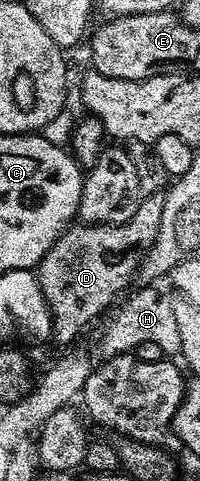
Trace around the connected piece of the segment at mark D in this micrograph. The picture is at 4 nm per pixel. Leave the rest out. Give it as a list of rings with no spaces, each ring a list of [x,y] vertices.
[[[146,195],[139,210],[122,224],[74,222],[62,232],[35,269],[43,298],[53,315],[52,339],[69,344],[129,283],[142,263],[143,252],[157,243],[164,195]]]

